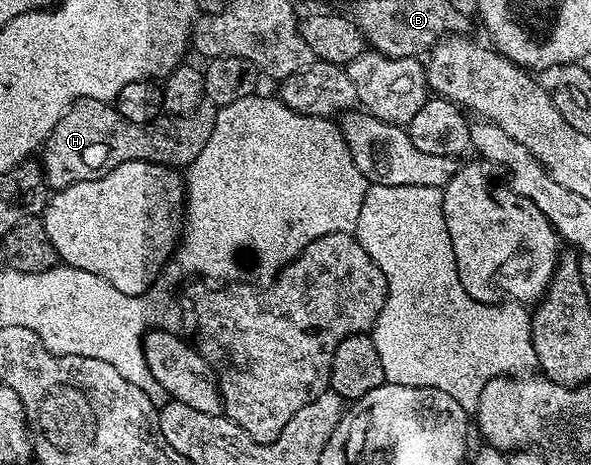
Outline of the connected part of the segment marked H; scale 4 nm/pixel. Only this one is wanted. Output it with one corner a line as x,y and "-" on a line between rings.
81,98
73,101
41,145
43,179
51,190
67,188
77,180
92,180
125,162
153,162
166,168
186,169
201,154
203,140
163,140
155,126
129,122
106,100

